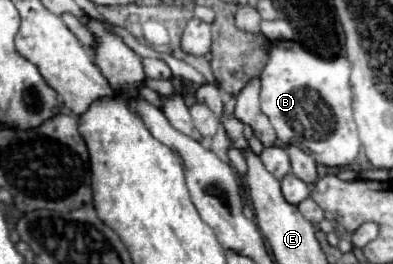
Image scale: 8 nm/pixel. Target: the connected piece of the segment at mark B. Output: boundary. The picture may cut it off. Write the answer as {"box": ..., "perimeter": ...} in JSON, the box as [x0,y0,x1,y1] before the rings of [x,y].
{"box":[261,40,361,168],"perimeter":[[[287,40],[273,42],[269,62],[261,72],[261,110],[271,120],[277,132],[277,138],[283,144],[295,144],[307,150],[317,164],[325,164],[331,168],[351,164],[361,150],[361,140],[357,136],[357,126],[351,110],[353,94],[349,86],[349,72],[351,72],[351,64],[345,56],[325,60],[319,56],[313,56],[297,42],[287,42]]]}

